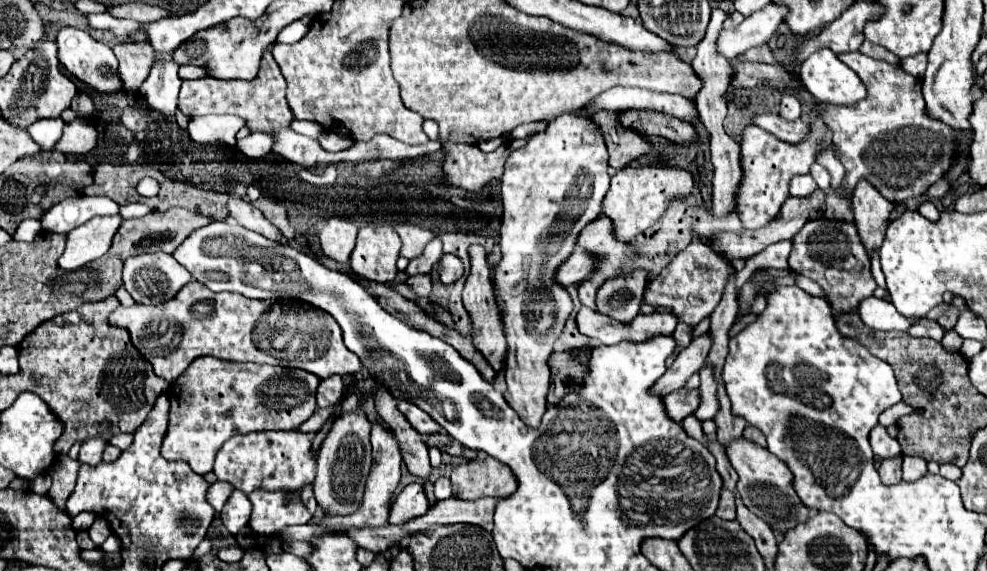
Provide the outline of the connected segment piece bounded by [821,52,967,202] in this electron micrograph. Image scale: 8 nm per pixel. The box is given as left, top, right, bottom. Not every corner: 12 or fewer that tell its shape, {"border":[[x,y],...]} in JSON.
{"border":[[839,56],[867,86],[825,106],[845,192],[923,196],[967,134],[929,116],[901,66]]}

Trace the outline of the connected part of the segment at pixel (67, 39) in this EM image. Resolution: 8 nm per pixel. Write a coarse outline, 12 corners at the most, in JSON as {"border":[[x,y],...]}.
{"border":[[61,28],[59,62],[103,94],[123,90],[109,46]]}

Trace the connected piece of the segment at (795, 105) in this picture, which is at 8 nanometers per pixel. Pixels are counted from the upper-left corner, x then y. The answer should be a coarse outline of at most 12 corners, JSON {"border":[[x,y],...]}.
{"border":[[785,92],[779,115],[788,120],[801,116],[801,102]]}

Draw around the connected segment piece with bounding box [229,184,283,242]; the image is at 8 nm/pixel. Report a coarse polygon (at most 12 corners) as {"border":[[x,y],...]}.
{"border":[[233,184],[229,214],[247,230],[283,242],[253,204],[245,202],[245,186]]}

